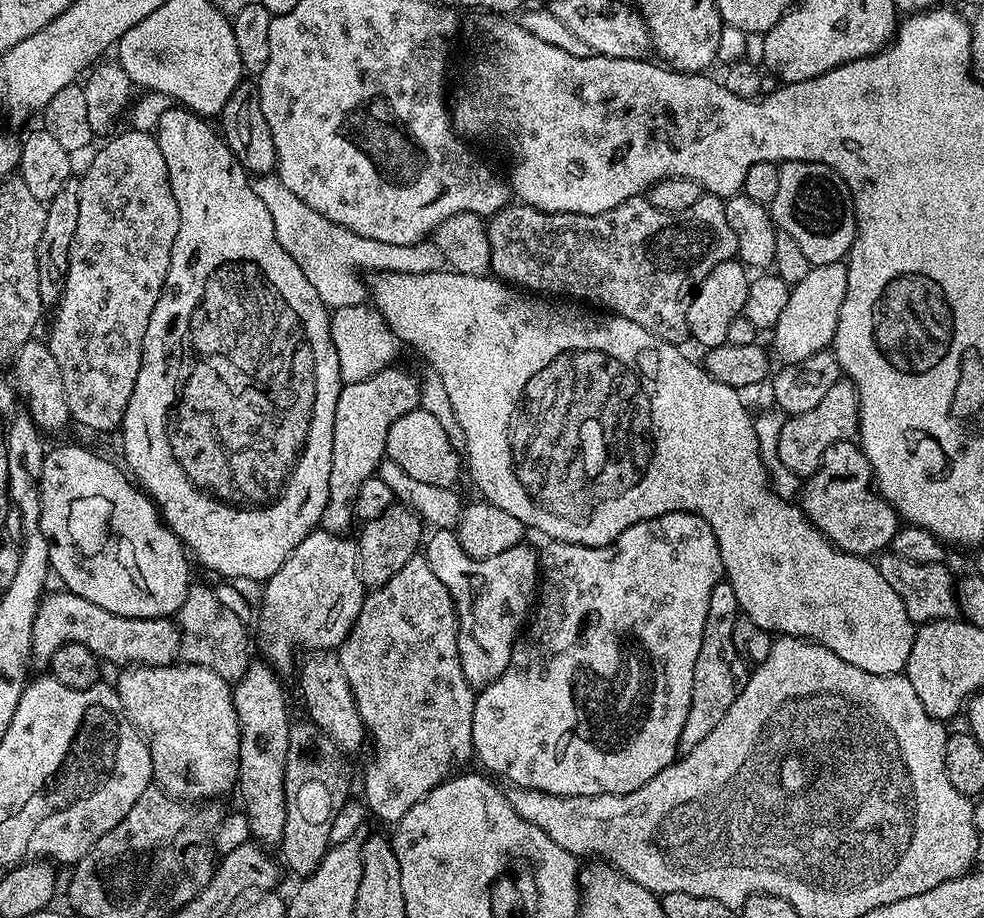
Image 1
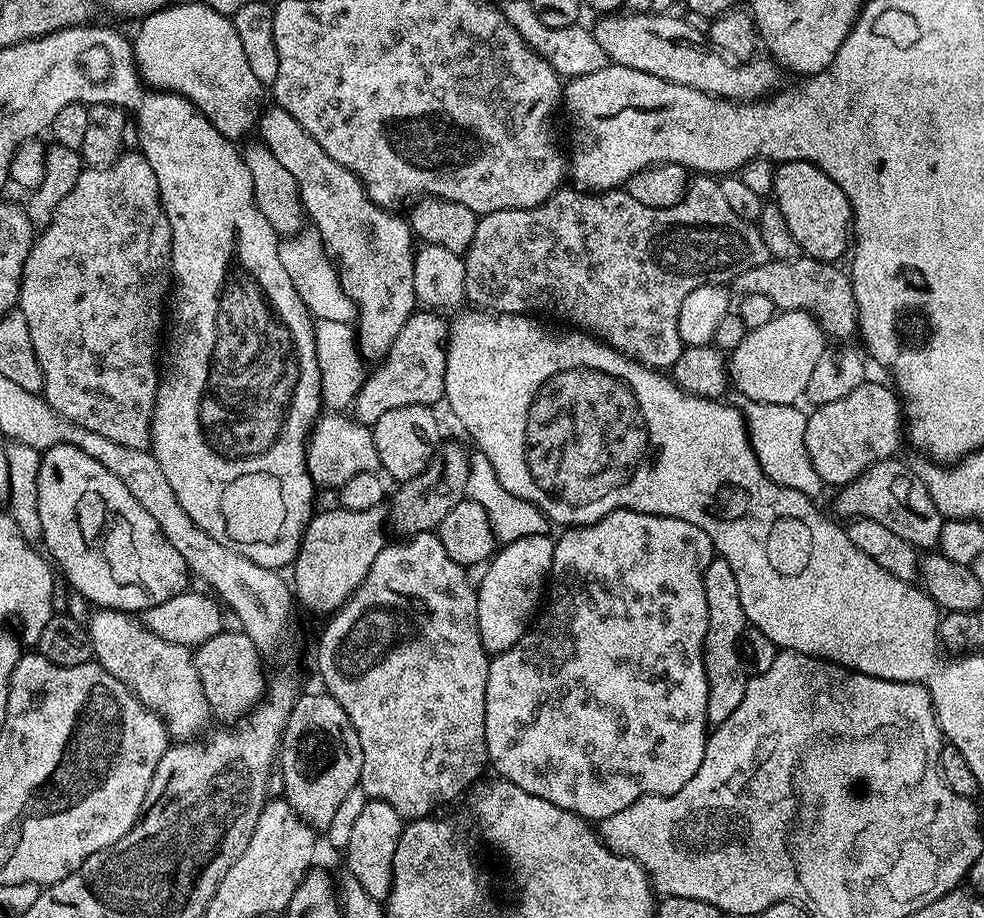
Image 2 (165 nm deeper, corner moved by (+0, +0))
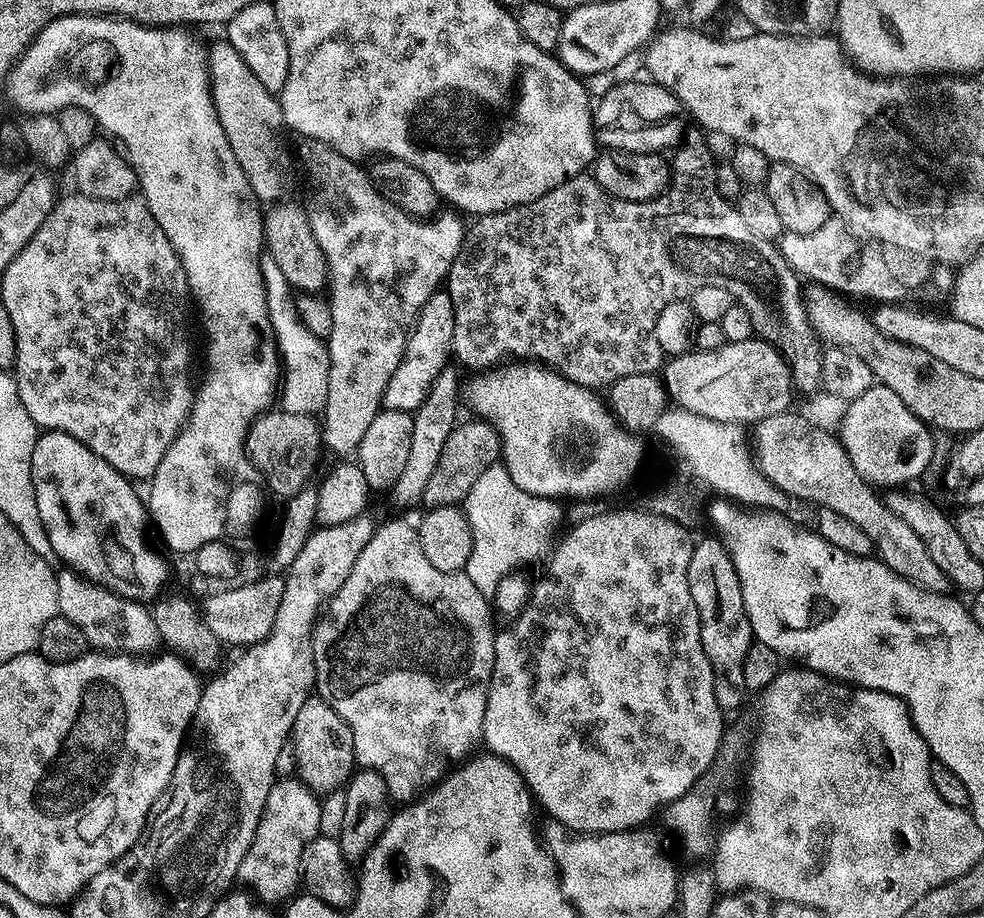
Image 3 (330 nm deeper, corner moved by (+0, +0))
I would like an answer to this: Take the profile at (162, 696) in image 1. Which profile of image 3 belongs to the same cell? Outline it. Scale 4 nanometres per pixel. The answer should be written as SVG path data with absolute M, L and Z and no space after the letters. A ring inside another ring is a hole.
M71 570L57 571L56 581L58 582L57 613L74 622L74 626L78 626L78 630L86 634L93 649L125 654L146 654L160 640L151 611L141 601L128 600L102 587L101 584L93 584L85 576Z

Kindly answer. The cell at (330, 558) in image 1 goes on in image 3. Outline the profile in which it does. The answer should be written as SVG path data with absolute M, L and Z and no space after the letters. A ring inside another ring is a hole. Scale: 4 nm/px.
M446 366L440 371L438 378L434 378L434 386L430 386L430 394L426 394L426 402L422 402L422 406L418 406L418 410L412 413L414 430L410 434L410 455L402 475L390 490L391 496L408 504L414 503L415 500L423 501L426 482L430 482L438 466L438 458L442 458L442 450L446 450L446 442L458 426L456 411L459 408L460 376L452 366Z

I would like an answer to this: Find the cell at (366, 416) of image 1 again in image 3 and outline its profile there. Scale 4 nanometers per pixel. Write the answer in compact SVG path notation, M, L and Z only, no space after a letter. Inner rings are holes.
M437 290L426 302L420 316L408 333L404 361L394 370L394 378L390 378L390 386L386 386L383 407L390 410L402 410L414 413L422 402L426 402L426 394L430 394L430 386L434 386L434 378L449 363L452 356L452 339L454 338L454 302L450 302L447 290Z

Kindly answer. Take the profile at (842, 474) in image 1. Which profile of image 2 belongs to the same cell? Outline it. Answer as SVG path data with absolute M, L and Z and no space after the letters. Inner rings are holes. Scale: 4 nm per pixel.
M900 458L883 460L870 466L862 475L843 485L837 492L840 492L836 496L837 517L845 516L845 521L848 522L854 520L879 522L881 526L886 526L886 530L898 534L898 538L906 538L906 542L910 542L917 550L932 550L939 545L946 517L940 513L940 507L936 505L934 498L930 498L930 490L926 490L926 486L918 479L915 471L909 465L907 468Z

